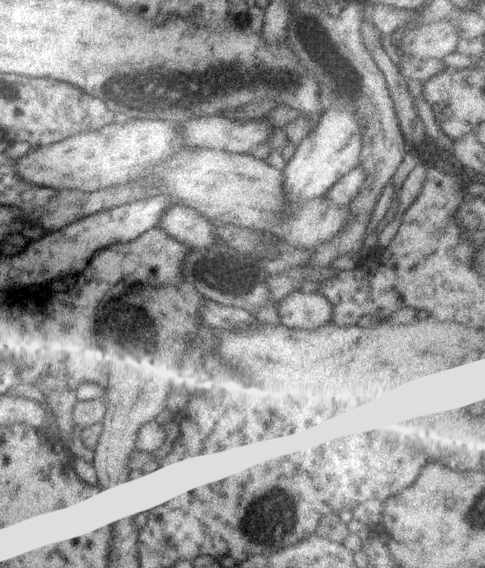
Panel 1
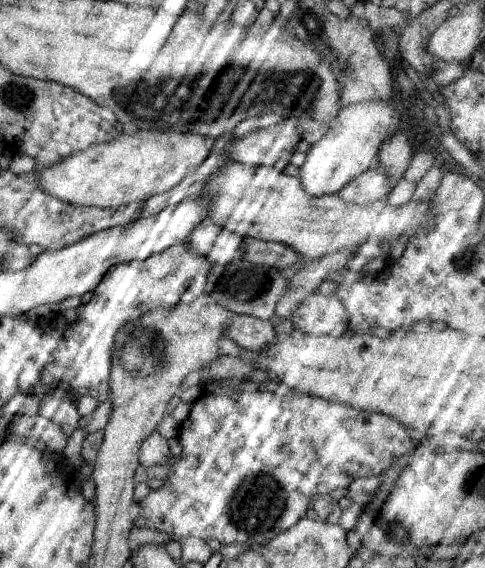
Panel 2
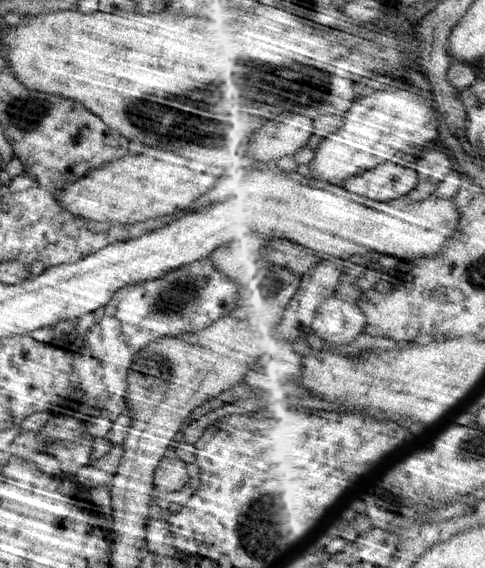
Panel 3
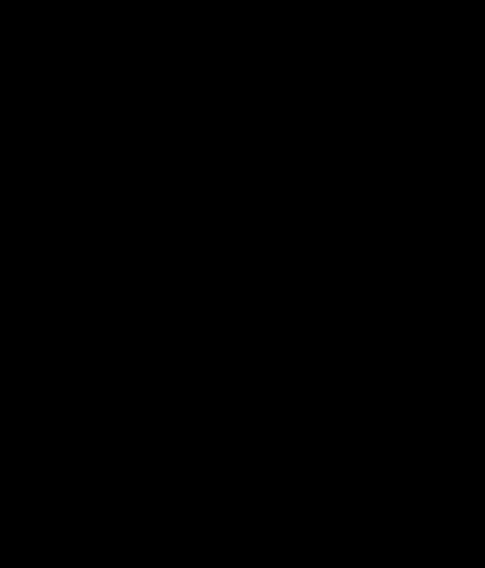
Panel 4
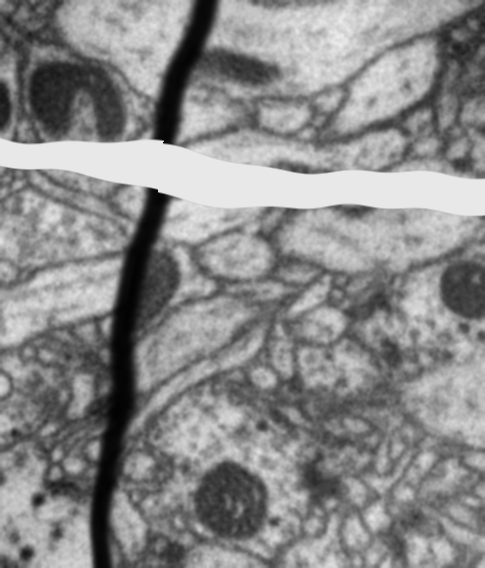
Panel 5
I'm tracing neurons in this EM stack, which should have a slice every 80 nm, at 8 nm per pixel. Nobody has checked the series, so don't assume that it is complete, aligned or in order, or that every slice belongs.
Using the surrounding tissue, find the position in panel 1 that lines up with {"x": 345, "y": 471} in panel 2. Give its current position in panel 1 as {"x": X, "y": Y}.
{"x": 357, "y": 487}

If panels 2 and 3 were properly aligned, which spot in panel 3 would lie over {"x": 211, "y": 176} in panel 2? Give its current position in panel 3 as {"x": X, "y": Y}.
{"x": 221, "y": 193}

